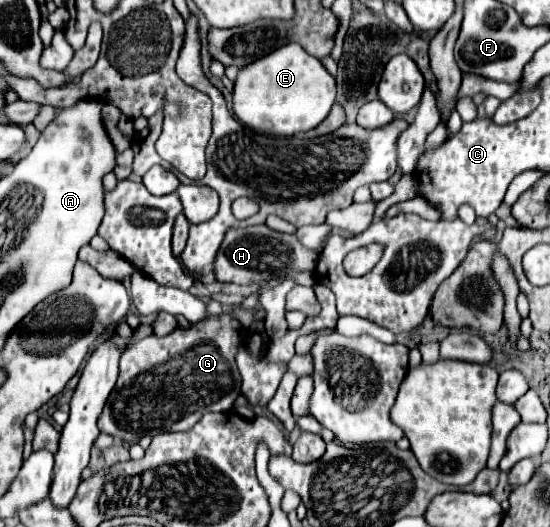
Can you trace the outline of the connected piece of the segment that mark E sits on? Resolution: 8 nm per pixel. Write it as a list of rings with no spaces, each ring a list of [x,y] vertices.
[[[286,44],[270,54],[266,54],[262,60],[248,64],[238,72],[238,78],[234,82],[234,100],[232,110],[240,122],[244,122],[248,128],[272,134],[272,136],[294,136],[298,132],[308,132],[316,128],[330,112],[334,98],[336,98],[336,80],[328,74],[328,70],[322,66],[322,62],[314,56],[310,56],[302,46],[298,44]]]

